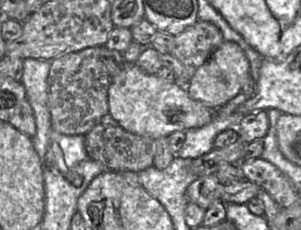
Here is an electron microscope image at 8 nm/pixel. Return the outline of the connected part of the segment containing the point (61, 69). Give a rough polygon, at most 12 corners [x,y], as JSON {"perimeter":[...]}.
{"perimeter":[[89,47],[52,60],[53,131],[85,135],[108,114],[111,76]]}

